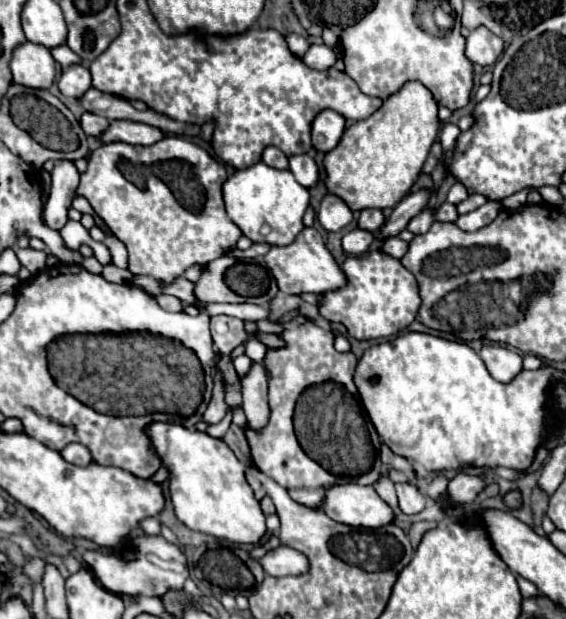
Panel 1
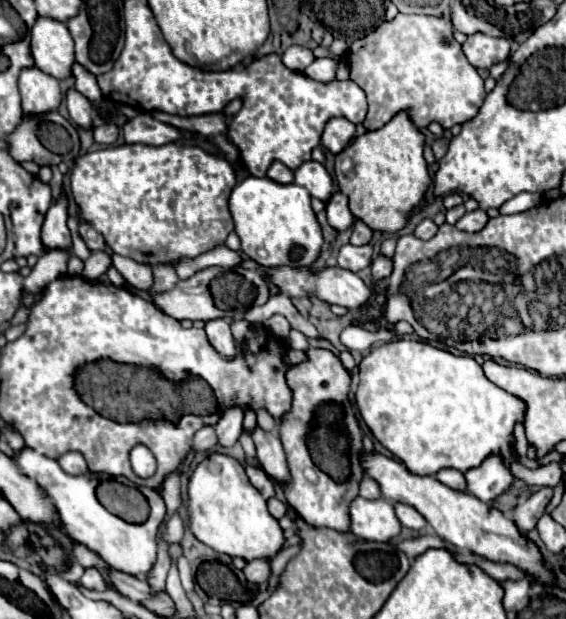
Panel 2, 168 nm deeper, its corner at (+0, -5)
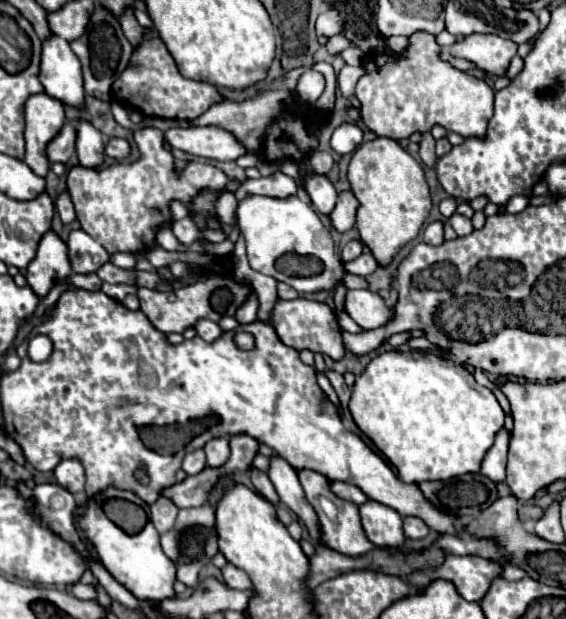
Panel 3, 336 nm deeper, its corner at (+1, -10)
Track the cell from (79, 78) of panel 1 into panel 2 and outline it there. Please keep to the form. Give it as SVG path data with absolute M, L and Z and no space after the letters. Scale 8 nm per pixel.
M70 89L68 91L68 111L70 111L70 117L74 119L76 125L80 125L82 129L94 129L94 119L92 119L92 105L90 101L78 93L76 89Z

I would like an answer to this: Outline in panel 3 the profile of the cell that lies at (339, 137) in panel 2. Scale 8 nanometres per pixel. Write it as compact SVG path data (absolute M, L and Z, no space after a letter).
M345 122L341 126L335 128L333 136L331 136L331 148L333 152L337 154L351 154L363 140L363 132L357 124L351 124L351 122Z

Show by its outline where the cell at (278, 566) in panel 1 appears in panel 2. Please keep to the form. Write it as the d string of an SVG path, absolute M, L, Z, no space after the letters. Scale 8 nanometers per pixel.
M256 559L256 561L248 561L246 567L242 569L246 581L250 583L264 583L270 575L270 561L268 559Z

